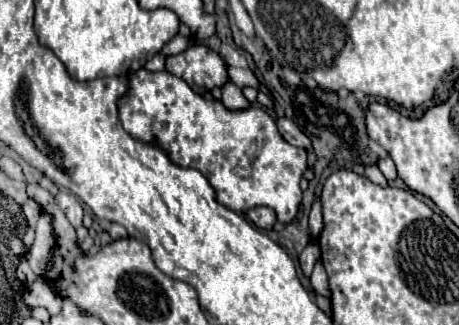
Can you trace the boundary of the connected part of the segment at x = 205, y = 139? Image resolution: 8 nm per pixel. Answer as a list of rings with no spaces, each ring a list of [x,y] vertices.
[[[138,70],[128,76],[130,88],[120,100],[120,122],[128,134],[142,142],[158,142],[178,166],[188,166],[200,170],[216,190],[220,204],[234,212],[248,212],[254,206],[268,206],[276,212],[278,222],[288,224],[302,202],[300,178],[306,170],[306,150],[290,146],[280,134],[270,118],[270,114],[260,106],[250,106],[246,110],[228,110],[218,100],[206,100],[196,94],[186,80],[172,76],[170,72],[148,72]]]

